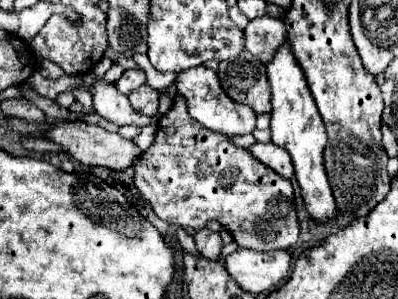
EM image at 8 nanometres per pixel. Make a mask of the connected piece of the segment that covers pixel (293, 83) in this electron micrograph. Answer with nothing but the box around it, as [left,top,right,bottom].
[267,42,335,222]

